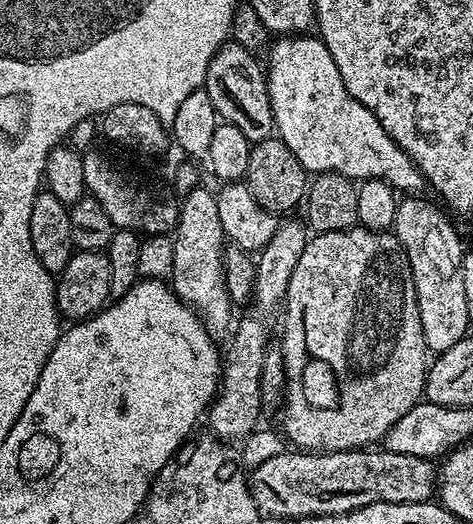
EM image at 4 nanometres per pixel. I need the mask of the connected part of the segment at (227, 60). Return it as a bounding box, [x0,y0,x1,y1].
[203,39,275,143]

